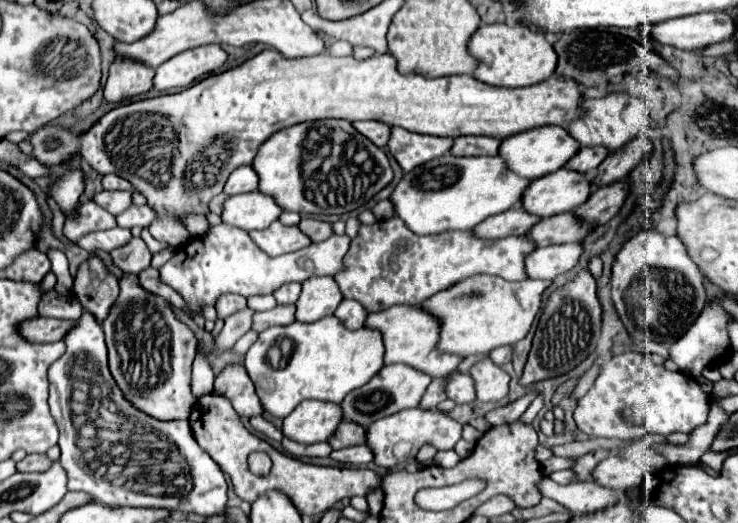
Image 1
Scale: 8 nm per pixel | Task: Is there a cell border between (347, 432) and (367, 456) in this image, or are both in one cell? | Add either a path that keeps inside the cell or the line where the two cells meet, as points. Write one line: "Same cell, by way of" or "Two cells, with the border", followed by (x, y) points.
Two cells, with the border (333, 450), (342, 450), (343, 448), (350, 448), (351, 446), (358, 446), (366, 443)

